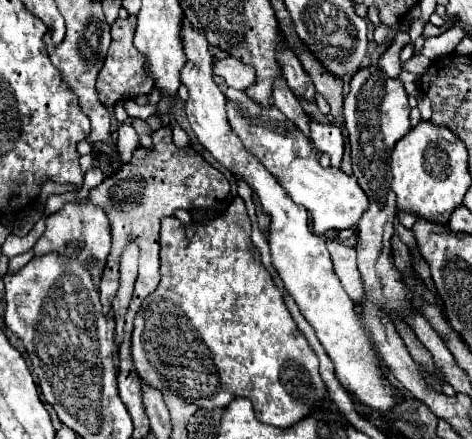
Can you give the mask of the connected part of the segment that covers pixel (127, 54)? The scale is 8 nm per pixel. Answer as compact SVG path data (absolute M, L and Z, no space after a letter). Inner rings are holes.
M128 16L124 20L118 18L112 24L112 44L110 44L110 50L106 54L104 66L102 66L102 70L98 74L98 82L96 82L100 102L106 106L114 106L116 102L130 100L140 94L150 94L154 88L154 82L150 82L150 78L146 78L146 62L142 62L142 54L138 54L138 50L132 44L134 30L136 30L136 16Z

